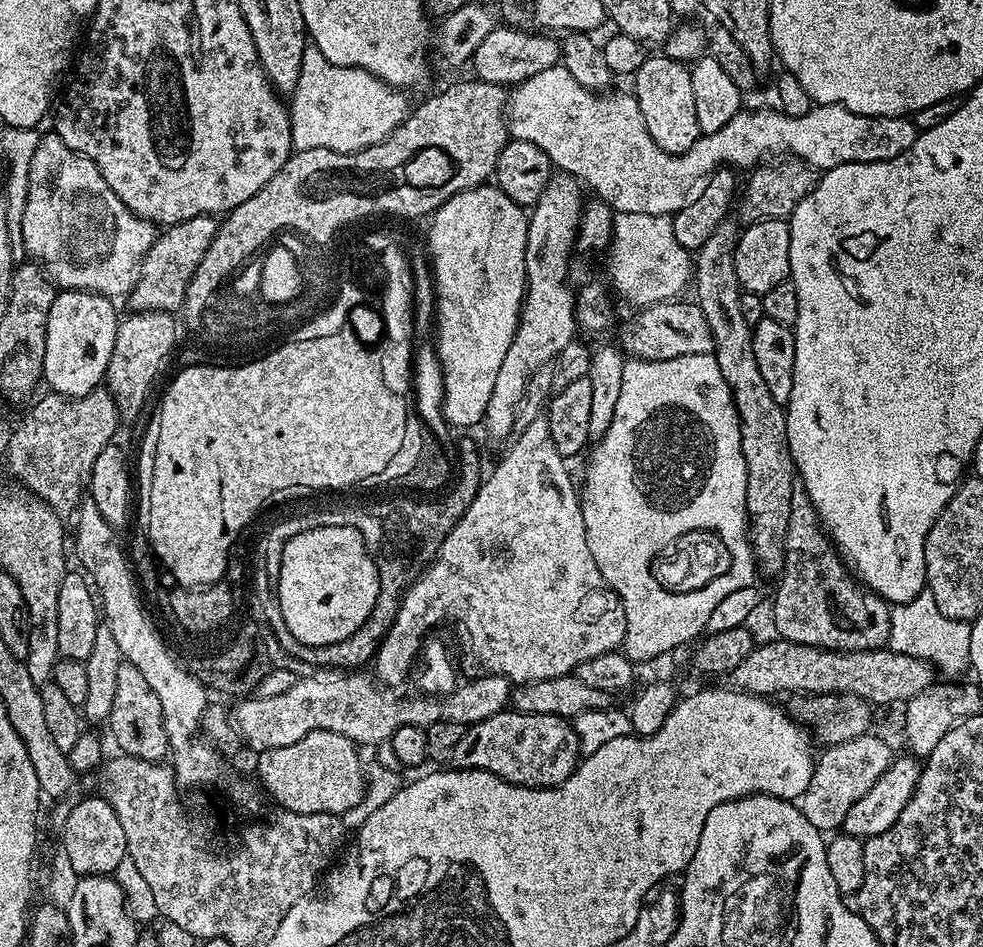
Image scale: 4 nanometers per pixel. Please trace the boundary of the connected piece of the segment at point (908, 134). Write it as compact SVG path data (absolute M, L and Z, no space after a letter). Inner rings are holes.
M559 63L550 70L542 70L542 74L534 74L534 78L526 78L526 82L515 85L508 92L508 107L506 109L506 119L508 122L508 135L513 140L521 140L522 142L534 142L534 146L538 146L538 150L545 152L553 165L561 173L567 174L579 180L581 185L593 188L595 199L606 201L612 208L613 213L629 212L630 214L654 214L655 216L672 216L678 210L682 210L690 202L694 202L694 198L698 198L698 194L702 194L702 190L706 188L706 182L716 173L718 168L725 166L733 170L751 170L761 162L767 161L773 154L787 154L789 157L804 161L814 169L827 170L829 168L837 168L843 164L869 164L870 162L882 162L890 158L898 158L898 154L902 154L906 150L910 150L910 146L914 146L918 135L918 129L908 116L863 116L862 114L854 114L850 110L846 110L841 104L822 104L813 106L810 114L802 114L802 118L790 118L786 113L772 108L756 108L753 112L742 110L738 114L734 114L734 118L730 118L730 122L726 122L726 126L722 126L722 130L714 130L713 132L702 134L698 138L698 142L694 142L694 146L690 150L686 150L681 156L672 156L666 150L662 150L658 146L658 142L654 142L654 138L650 138L650 130L646 130L646 122L642 119L642 110L638 110L638 102L635 95L624 92L613 91L611 94L600 94L586 90L586 86L580 86L578 82L574 82L574 77L570 75L570 70L566 70L563 64Z

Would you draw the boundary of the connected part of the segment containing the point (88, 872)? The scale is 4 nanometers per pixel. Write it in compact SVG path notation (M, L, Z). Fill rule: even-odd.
M100 794L86 795L71 811L62 829L62 835L64 835L62 848L70 858L78 877L112 876L118 862L122 862L128 855L128 843L126 834L122 831L122 822L118 822L114 806Z

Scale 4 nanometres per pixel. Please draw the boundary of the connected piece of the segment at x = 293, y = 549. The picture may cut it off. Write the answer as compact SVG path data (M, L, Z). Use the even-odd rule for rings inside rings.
M322 526L321 528L306 530L305 533L296 534L290 537L282 550L281 574L274 587L274 597L279 606L281 616L284 619L286 630L294 636L300 643L304 643L307 647L326 648L330 647L334 642L342 642L349 639L364 622L368 619L371 611L374 610L375 599L379 594L379 574L376 569L376 560L373 553L369 552L366 542L363 540L362 534L355 529L354 526Z

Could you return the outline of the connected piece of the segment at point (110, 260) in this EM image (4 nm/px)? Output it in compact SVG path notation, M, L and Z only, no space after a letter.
M47 134L41 135L38 142L38 150L34 150L34 158L30 158L30 186L26 195L28 197L28 205L22 220L24 251L35 263L43 267L44 272L51 278L57 289L74 292L97 292L98 295L109 298L117 298L116 296L120 296L120 298L127 297L133 286L138 282L140 267L150 250L150 246L156 241L157 233L154 231L153 225L146 220L141 220L139 216L132 213L124 205L122 198L118 198L118 194L114 194L114 190L110 190L110 186L106 186L106 178L102 178L98 166L94 166L94 162L90 162L90 158L70 150L70 146L66 146L66 142L62 142L60 136L55 134L49 134L49 136Z

